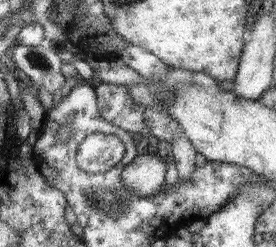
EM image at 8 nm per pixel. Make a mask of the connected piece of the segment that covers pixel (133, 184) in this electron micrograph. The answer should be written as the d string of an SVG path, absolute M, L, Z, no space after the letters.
M144 154L135 157L123 170L122 178L125 191L133 195L151 196L160 192L165 184L165 175L168 168L160 156Z

